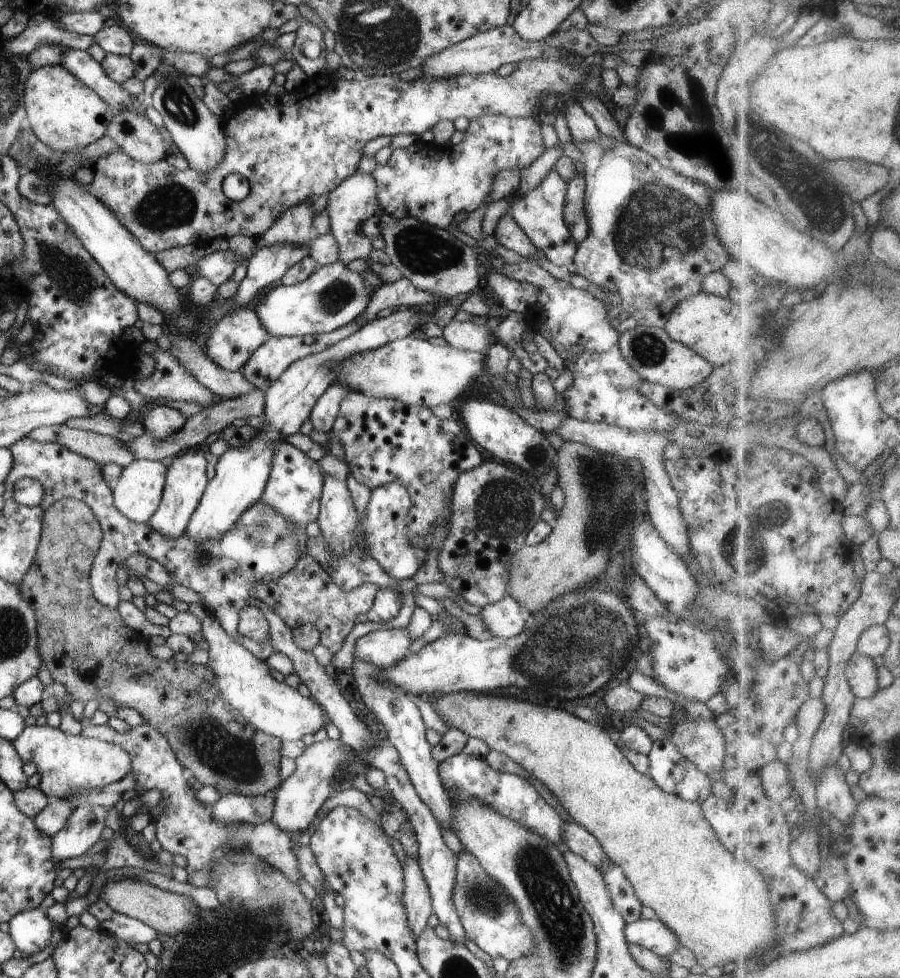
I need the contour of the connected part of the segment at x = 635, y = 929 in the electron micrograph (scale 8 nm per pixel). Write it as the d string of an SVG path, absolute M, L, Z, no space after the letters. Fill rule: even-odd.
M640 919L624 925L624 936L629 944L638 944L667 959L680 942L676 934L660 919Z

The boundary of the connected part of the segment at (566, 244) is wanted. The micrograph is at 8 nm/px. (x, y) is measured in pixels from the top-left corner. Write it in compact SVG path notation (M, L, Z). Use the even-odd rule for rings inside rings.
M552 169L541 184L526 192L524 196L516 196L510 200L510 208L506 214L522 228L526 236L538 250L544 252L544 256L556 266L569 268L574 262L574 255L577 251L577 242L572 240L572 235L564 222L563 210L566 202L566 182Z

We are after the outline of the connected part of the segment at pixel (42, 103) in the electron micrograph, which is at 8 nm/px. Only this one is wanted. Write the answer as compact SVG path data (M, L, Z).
M64 66L32 69L24 89L26 124L42 144L62 153L95 143L106 134L113 111L91 88Z

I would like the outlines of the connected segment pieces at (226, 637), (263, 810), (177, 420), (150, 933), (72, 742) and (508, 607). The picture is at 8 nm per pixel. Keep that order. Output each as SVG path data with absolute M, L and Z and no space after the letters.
M211 615L204 618L202 634L208 640L207 665L215 674L215 686L224 700L256 728L281 741L297 741L306 734L315 734L325 727L328 720L322 707L311 697L304 697L292 688L272 677L265 661L256 658L236 638L224 630Z
M279 788L268 792L266 796L246 796L231 791L212 805L212 820L220 824L232 822L248 822L252 826L264 824L274 814L274 802Z
M153 406L141 420L144 434L162 440L178 432L186 424L186 416L167 406Z
M115 913L110 919L102 921L99 930L114 937L117 941L126 942L129 945L142 942L148 944L158 936L158 932L154 928L120 913Z
M32 725L27 726L12 742L14 750L23 761L32 762L36 765L37 774L41 775L39 785L37 786L46 796L64 799L68 794L76 790L88 790L88 788L104 788L109 784L122 780L128 772L133 769L132 758L120 745L101 741L95 738L84 737L80 735L66 735L57 727L50 725Z
M504 596L502 600L482 608L478 614L492 637L509 639L524 630L526 611L512 596Z

